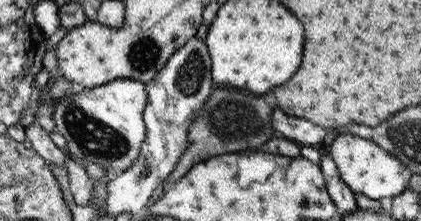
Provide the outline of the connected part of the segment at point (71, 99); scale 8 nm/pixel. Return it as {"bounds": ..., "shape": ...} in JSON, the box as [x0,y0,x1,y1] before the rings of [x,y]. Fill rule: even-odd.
{"bounds":[54,79,147,174],"shape":[[[118,79],[102,84],[92,89],[78,88],[58,100],[54,111],[56,130],[64,136],[67,142],[66,154],[69,158],[83,165],[84,160],[98,164],[107,169],[110,174],[124,173],[137,160],[142,144],[146,140],[146,123],[144,123],[144,108],[146,108],[147,94],[144,82],[134,79]]]}

